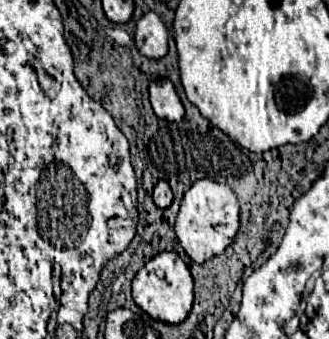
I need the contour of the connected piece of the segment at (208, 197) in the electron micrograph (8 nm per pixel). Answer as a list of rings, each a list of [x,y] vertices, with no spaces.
[[[211,179],[195,181],[193,187],[185,193],[175,221],[175,235],[185,253],[195,263],[205,263],[207,259],[221,255],[233,243],[237,231],[239,231],[239,201],[231,191],[231,187],[215,183]]]

